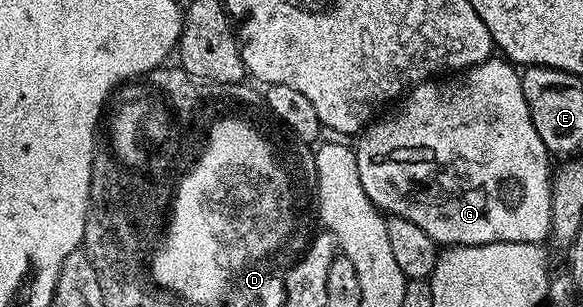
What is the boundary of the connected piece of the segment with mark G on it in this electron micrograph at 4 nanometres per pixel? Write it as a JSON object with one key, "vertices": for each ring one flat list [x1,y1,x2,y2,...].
{"vertices":[[492,56,486,58,481,64,462,71,458,76,448,78,451,78,448,82,439,82,443,80,418,82,404,93,398,105,391,108,396,108,396,110,388,109,382,116,376,117,358,135,359,146,354,147,354,152,357,160,357,176,361,176,361,188,365,188,365,196,369,196,369,200,384,215,404,218,417,224,417,228,421,228,430,238,435,239,436,243,442,244,444,247,476,246,494,242,546,243,551,238,551,217,553,216,551,207,553,162,541,136,537,136,537,128,533,128,533,116,529,116,529,104,525,104,525,92,520,71,506,58]]}

